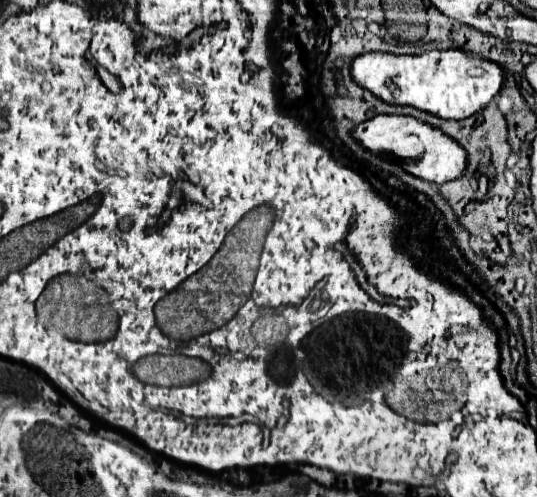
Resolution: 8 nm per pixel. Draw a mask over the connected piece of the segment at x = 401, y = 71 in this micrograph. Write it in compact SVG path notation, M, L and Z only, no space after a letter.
M432 49L422 55L364 53L352 61L356 83L386 103L412 105L442 119L466 119L486 107L504 85L504 71L488 59L468 55L466 51Z

